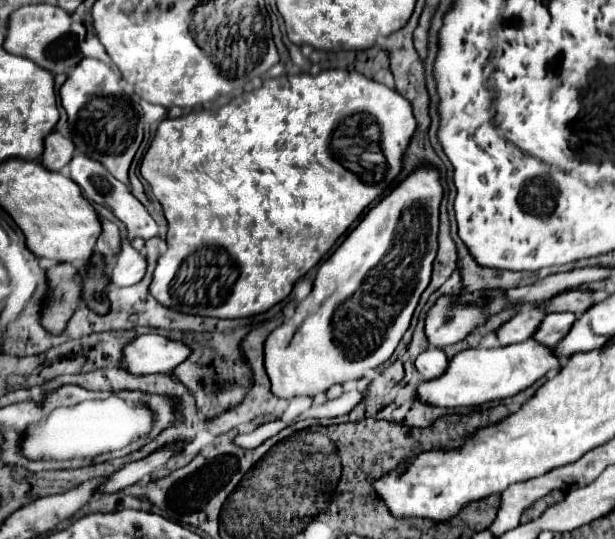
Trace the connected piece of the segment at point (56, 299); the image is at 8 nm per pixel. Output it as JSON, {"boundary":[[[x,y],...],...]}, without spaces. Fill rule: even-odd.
{"boundary":[[[55,265],[49,269],[49,305],[43,311],[41,325],[53,335],[61,335],[79,307],[79,301],[81,285],[75,281],[75,273],[69,277],[67,265]]]}

